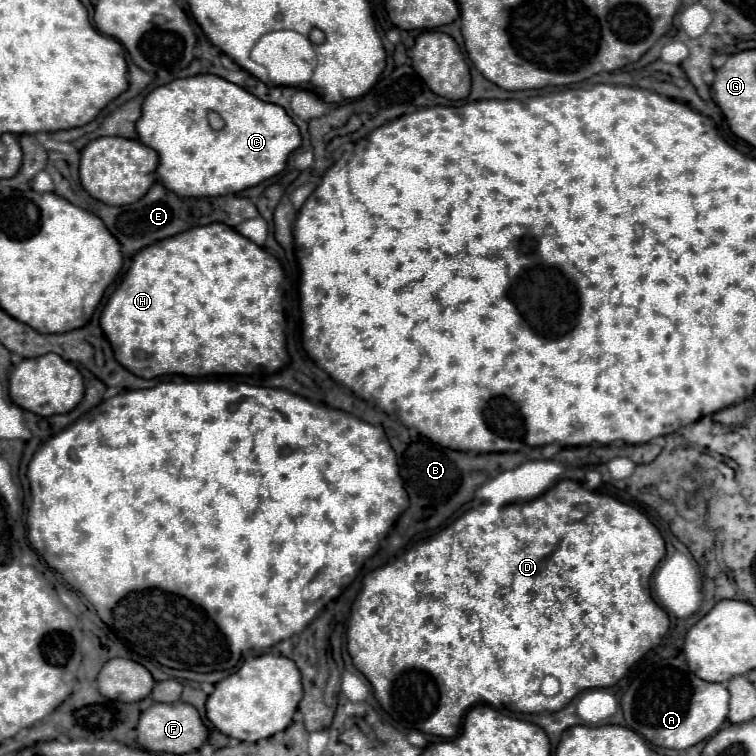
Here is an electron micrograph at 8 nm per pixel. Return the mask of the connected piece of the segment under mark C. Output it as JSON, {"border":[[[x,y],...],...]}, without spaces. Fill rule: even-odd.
{"border":[[[213,74],[179,78],[153,90],[143,102],[143,114],[137,120],[137,134],[145,146],[153,148],[159,154],[157,178],[163,182],[163,186],[187,198],[223,196],[251,188],[279,174],[285,168],[289,154],[301,146],[299,128],[281,106],[265,104],[237,84],[231,84]],[[209,110],[217,112],[225,120],[225,126],[217,132],[211,130],[207,122]]]}

